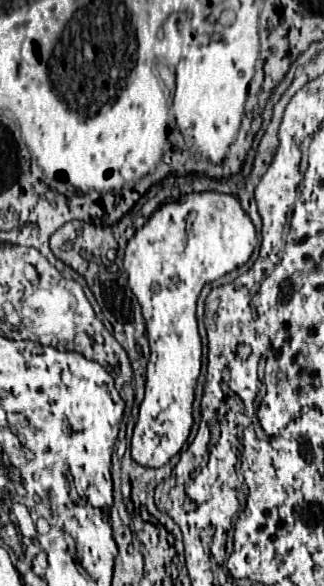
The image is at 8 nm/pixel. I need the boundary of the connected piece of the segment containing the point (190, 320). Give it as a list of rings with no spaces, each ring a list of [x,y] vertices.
[[[190,193],[182,197],[178,203],[164,205],[128,241],[124,255],[124,269],[128,273],[128,285],[142,307],[146,333],[150,339],[146,397],[140,405],[140,413],[134,425],[134,435],[130,445],[132,459],[136,463],[144,467],[162,467],[188,441],[188,435],[194,425],[194,417],[192,417],[194,391],[202,369],[202,341],[196,323],[196,301],[206,283],[212,283],[224,277],[226,273],[242,267],[250,259],[256,245],[258,239],[254,225],[250,217],[244,213],[244,209],[240,207],[240,201],[234,195],[222,195],[222,193]]]

